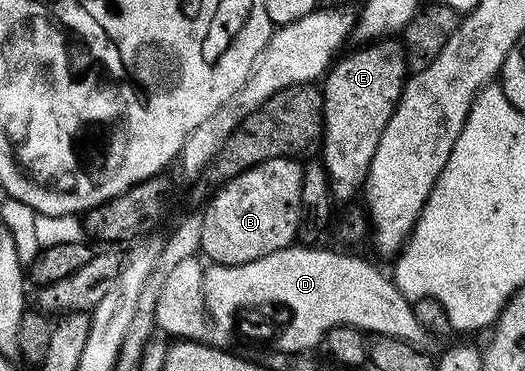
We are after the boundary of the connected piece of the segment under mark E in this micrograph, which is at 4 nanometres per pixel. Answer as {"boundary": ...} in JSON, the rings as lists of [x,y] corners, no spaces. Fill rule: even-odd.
{"boundary":[[[393,37],[362,44],[351,54],[337,59],[320,82],[322,93],[322,136],[320,161],[330,183],[331,199],[346,202],[365,183],[393,110],[408,79],[408,55],[401,41]]]}

